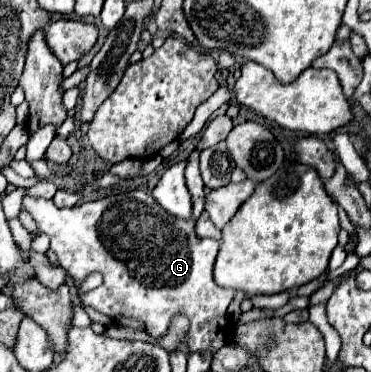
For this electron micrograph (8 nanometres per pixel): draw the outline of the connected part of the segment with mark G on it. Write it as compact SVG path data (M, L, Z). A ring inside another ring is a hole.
M142 190L106 196L94 202L76 204L72 208L56 208L52 200L30 198L28 194L22 200L22 208L26 208L32 218L38 222L40 230L50 236L50 250L56 254L58 264L68 272L78 292L78 298L84 306L90 306L112 318L114 324L128 326L134 330L148 332L152 338L166 336L166 330L176 314L184 314L190 320L190 328L186 332L186 344L190 352L218 352L226 342L230 342L230 320L228 320L228 304L234 298L234 290L220 288L212 278L212 266L218 254L218 240L198 238L194 232L194 220L178 220L162 210L154 198ZM100 272L104 282L84 292L82 284L92 274Z

